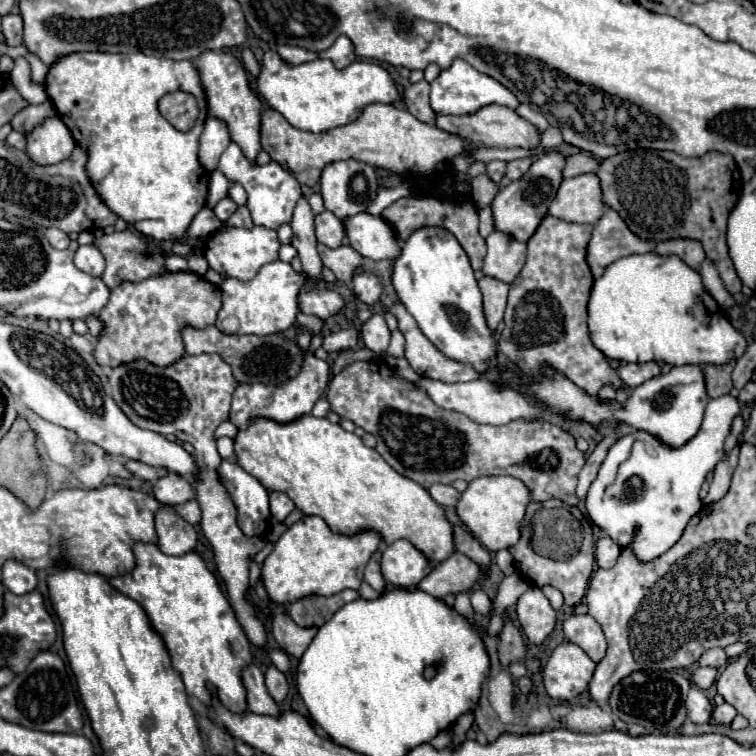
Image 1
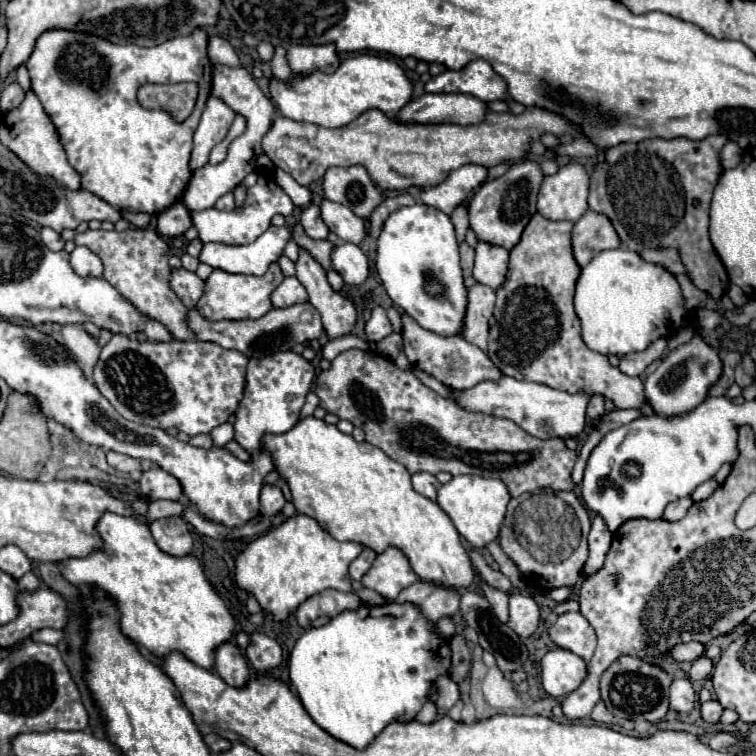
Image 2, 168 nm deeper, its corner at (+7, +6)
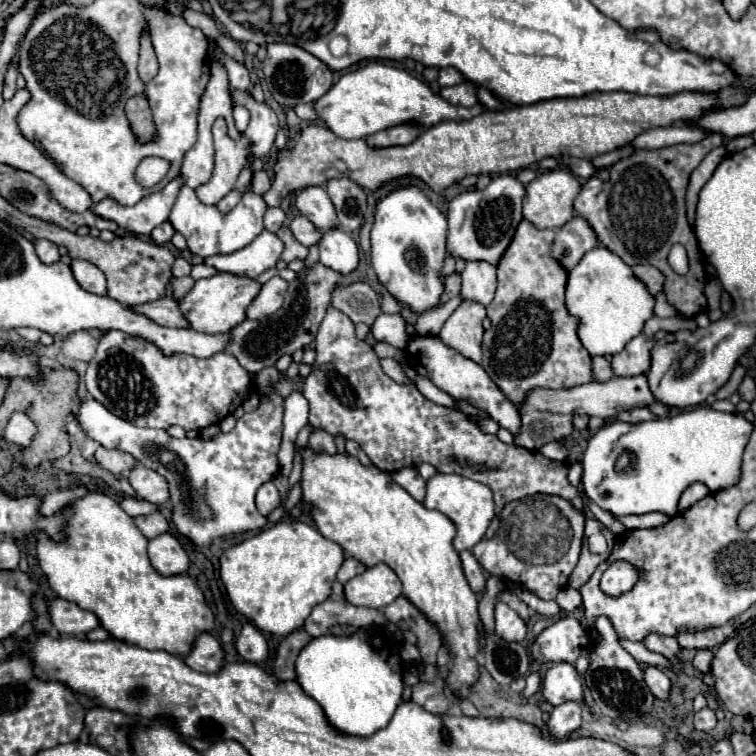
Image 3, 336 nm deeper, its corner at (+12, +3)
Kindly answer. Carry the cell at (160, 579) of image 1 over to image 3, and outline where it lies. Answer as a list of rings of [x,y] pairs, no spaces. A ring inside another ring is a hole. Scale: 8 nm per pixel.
[[[90,489],[64,509],[70,511],[64,541],[56,543],[44,531],[36,535],[38,563],[58,597],[96,613],[114,639],[172,655],[180,655],[192,635],[214,627],[214,615],[198,583],[190,575],[162,577],[156,573],[146,553],[148,539],[112,497]]]

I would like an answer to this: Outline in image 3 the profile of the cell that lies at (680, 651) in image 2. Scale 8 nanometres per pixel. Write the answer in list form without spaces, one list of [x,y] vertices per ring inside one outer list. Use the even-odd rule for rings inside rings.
[[[658,633],[646,635],[644,645],[646,645],[650,651],[660,653],[660,655],[664,655],[664,657],[668,657],[668,659],[676,657],[676,653],[680,651],[680,645],[676,643],[674,637],[666,637],[666,635],[658,635]]]

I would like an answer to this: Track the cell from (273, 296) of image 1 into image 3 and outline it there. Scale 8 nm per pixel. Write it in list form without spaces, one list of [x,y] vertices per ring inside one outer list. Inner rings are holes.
[[[218,273],[210,279],[198,279],[192,289],[182,299],[178,299],[178,307],[190,329],[198,333],[224,333],[246,319],[244,311],[258,295],[258,291],[260,285],[254,279],[244,279],[232,273]]]

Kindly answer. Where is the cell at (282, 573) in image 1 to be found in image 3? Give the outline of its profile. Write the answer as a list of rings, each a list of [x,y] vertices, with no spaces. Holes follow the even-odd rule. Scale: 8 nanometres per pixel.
[[[280,521],[224,551],[220,557],[220,579],[238,613],[254,621],[260,631],[284,637],[300,629],[312,607],[330,597],[342,561],[342,547],[322,537],[312,525]]]

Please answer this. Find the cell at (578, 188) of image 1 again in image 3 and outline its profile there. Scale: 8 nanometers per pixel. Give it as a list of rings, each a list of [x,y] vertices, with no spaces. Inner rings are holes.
[[[554,169],[540,173],[532,183],[526,185],[526,195],[522,201],[524,219],[528,219],[538,229],[558,229],[574,217],[572,203],[580,193],[580,181],[566,169]]]

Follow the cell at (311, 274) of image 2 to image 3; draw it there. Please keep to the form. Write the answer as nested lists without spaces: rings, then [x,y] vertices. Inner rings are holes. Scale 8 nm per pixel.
[[[328,307],[328,313],[318,329],[316,335],[316,361],[312,365],[312,373],[306,377],[302,385],[302,395],[310,403],[310,419],[308,425],[312,431],[322,429],[330,433],[332,437],[342,435],[344,439],[356,441],[362,451],[372,459],[372,463],[382,471],[398,471],[402,467],[418,467],[420,463],[430,463],[440,473],[458,473],[468,479],[480,481],[488,485],[494,493],[496,509],[500,511],[506,503],[522,499],[526,495],[558,495],[566,499],[570,505],[574,505],[576,511],[584,511],[582,497],[576,487],[568,481],[568,465],[560,461],[544,459],[540,453],[526,451],[516,445],[502,443],[496,435],[486,435],[480,431],[480,427],[470,421],[464,413],[448,407],[434,405],[430,399],[426,399],[414,385],[400,385],[392,381],[380,367],[380,359],[372,351],[372,347],[366,341],[360,341],[354,333],[354,323],[338,309]]]

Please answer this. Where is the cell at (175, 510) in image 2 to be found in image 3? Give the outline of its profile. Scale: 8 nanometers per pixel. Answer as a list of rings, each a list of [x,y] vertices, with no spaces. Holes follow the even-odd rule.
[[[152,513],[152,515],[140,515],[140,517],[134,517],[134,523],[136,527],[144,533],[146,539],[154,539],[162,533],[168,531],[168,523],[166,519],[162,517],[162,513]]]

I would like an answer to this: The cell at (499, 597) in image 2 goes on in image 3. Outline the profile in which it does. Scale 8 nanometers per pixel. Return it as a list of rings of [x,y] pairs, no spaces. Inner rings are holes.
[[[460,551],[460,561],[462,561],[462,569],[464,569],[464,575],[470,583],[470,589],[474,593],[480,593],[484,591],[486,587],[486,575],[482,573],[482,567],[480,563],[474,559],[472,551]]]

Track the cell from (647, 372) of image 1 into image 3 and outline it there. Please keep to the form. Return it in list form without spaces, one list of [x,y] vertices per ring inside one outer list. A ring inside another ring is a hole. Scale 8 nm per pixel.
[[[636,335],[634,339],[630,339],[626,343],[626,347],[612,355],[612,369],[614,375],[620,377],[632,377],[632,375],[642,375],[648,373],[650,369],[650,349],[652,349],[654,341],[648,339],[646,335]]]

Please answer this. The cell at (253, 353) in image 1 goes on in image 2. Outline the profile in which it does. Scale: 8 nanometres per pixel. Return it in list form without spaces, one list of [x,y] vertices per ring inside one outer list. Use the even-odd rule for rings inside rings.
[[[129,228],[125,232],[117,230],[87,230],[75,236],[75,244],[87,246],[103,262],[103,278],[125,296],[139,312],[161,322],[175,340],[195,340],[195,332],[189,328],[189,312],[183,302],[169,288],[169,244],[149,228]]]

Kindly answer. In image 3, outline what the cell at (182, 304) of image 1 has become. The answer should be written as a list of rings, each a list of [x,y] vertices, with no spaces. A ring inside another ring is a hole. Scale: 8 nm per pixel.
[[[172,277],[170,285],[172,285],[172,297],[180,299],[180,295],[186,295],[188,289],[192,289],[194,279],[192,277]]]

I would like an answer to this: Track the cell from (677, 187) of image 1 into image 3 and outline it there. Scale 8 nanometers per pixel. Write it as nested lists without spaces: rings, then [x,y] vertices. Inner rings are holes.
[[[712,133],[694,145],[672,145],[658,151],[636,151],[632,157],[618,161],[610,167],[610,181],[590,177],[580,195],[574,199],[574,211],[590,223],[598,241],[616,253],[626,265],[654,265],[666,277],[664,295],[672,307],[676,307],[682,317],[696,317],[706,311],[704,285],[708,275],[702,267],[702,253],[696,243],[696,235],[686,221],[684,195],[690,173],[698,163],[716,147],[722,145],[722,135]],[[674,243],[682,243],[688,251],[690,271],[686,275],[676,275],[668,267],[668,251]]]

